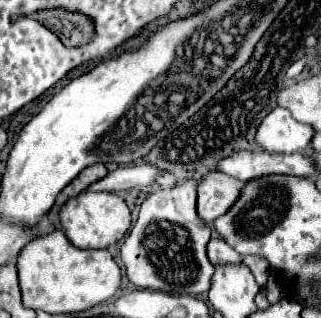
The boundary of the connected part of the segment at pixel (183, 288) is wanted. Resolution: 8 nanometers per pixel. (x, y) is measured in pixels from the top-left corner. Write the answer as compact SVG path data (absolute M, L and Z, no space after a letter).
M182 179L170 189L154 191L140 205L138 221L122 243L122 261L130 283L164 293L202 295L208 291L214 267L206 257L210 227L196 215L196 181Z

